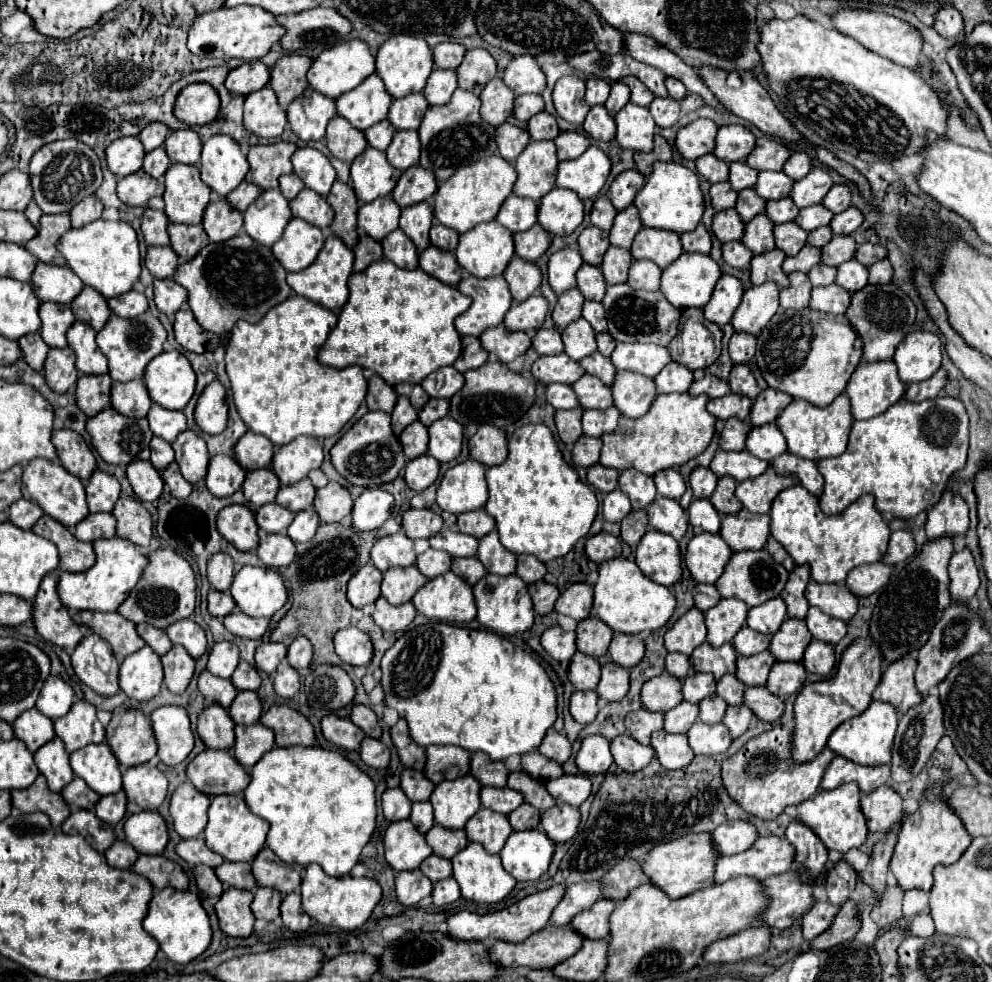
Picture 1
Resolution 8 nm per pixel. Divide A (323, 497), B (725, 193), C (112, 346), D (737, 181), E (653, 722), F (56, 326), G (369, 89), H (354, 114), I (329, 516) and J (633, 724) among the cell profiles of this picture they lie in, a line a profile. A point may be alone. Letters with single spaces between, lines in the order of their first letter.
A I
B
C
D
E J
F
G H

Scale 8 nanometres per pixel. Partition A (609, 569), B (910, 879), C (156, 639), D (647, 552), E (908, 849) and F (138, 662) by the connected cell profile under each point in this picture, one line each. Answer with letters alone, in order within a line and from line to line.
A
B E
C
D
F

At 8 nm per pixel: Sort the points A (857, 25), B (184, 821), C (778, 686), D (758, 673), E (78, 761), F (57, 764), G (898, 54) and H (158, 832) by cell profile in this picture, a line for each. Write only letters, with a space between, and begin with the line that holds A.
A G
B
C
D
E
F
H

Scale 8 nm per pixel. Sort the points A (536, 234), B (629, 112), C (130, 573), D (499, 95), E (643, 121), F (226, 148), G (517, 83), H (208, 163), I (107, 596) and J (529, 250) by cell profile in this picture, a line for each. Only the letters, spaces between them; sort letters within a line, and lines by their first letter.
A J
B E
C I
D
F H
G

